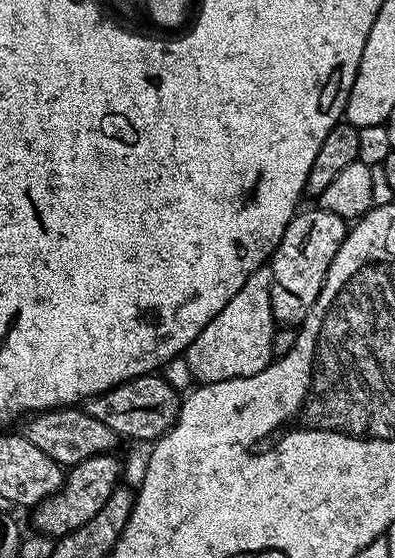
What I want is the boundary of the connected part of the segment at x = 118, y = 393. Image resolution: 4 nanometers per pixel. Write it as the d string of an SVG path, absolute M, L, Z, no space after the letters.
M158 373L141 375L105 391L103 395L93 395L85 400L84 409L92 417L96 417L96 421L104 421L104 425L108 425L108 429L115 431L120 437L126 438L127 435L130 439L157 441L178 420L180 406L180 395L174 392L174 387L168 380L161 379L160 376Z

